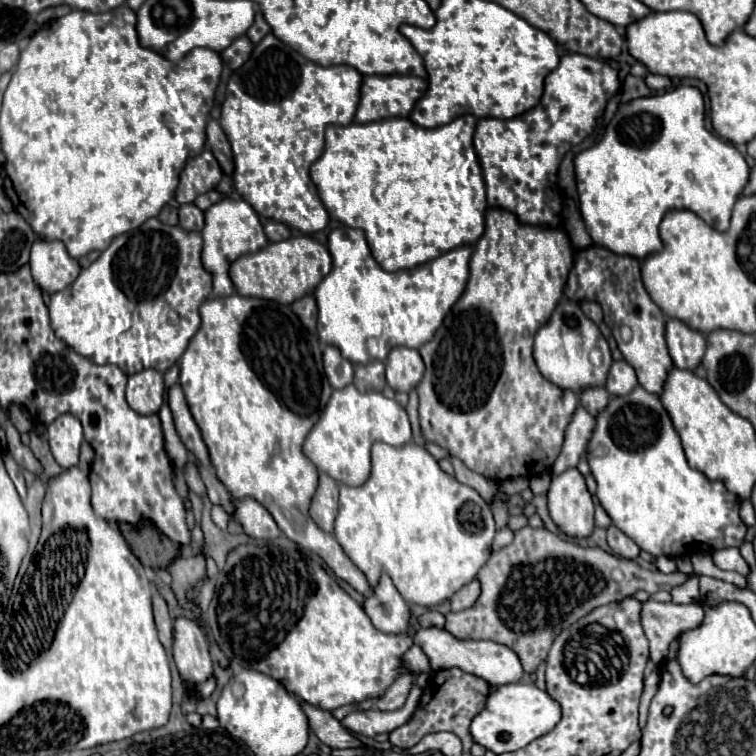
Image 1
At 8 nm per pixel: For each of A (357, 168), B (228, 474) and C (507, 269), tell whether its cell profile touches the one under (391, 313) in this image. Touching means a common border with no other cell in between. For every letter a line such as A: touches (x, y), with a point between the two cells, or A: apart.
A: touches (403, 268)
B: touches (319, 338)
C: touches (455, 302)

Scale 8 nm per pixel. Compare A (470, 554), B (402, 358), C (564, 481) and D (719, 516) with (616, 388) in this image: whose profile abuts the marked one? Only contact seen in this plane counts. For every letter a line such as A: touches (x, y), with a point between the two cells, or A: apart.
A: apart
B: apart
C: apart
D: touches (626, 393)

